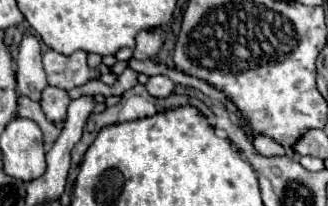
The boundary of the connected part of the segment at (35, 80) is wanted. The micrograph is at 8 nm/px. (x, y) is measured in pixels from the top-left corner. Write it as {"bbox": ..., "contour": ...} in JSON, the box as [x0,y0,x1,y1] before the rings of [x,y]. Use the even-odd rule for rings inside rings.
{"bbox":[17,35,47,101],"contour":[[[27,35],[19,47],[17,85],[19,85],[19,93],[33,101],[41,101],[41,93],[47,87],[47,79],[45,79],[45,71],[43,71],[43,63],[41,63],[39,41],[33,35]]]}

